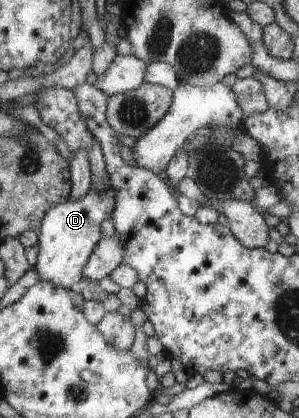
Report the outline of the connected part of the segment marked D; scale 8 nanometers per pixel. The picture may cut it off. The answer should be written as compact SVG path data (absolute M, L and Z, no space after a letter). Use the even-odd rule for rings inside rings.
M108 183L107 186L104 186L103 191L95 192L91 189L87 195L78 200L67 199L47 210L37 231L38 241L36 246L38 256L34 268L37 271L37 275L39 275L39 280L54 283L57 287L62 287L66 290L78 289L83 285L83 268L89 257L91 257L91 252L97 245L97 242L103 237L100 223L109 214L112 215L115 207L114 191Z

